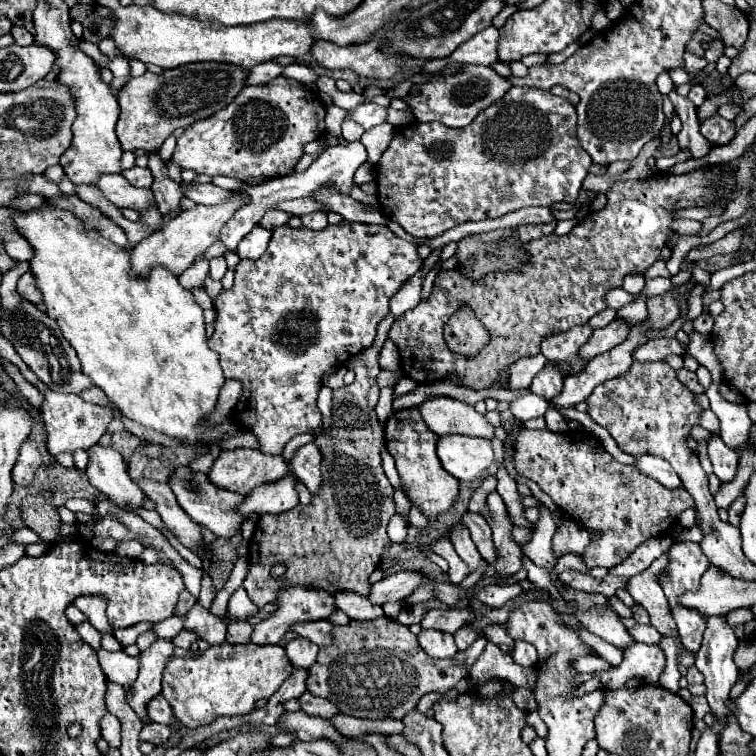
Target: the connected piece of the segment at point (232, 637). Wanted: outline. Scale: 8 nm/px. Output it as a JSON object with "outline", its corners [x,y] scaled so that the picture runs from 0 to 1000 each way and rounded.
{"outline":[[[325,821],[306,823],[300,831],[300,851],[328,852],[335,836],[335,828]]]}

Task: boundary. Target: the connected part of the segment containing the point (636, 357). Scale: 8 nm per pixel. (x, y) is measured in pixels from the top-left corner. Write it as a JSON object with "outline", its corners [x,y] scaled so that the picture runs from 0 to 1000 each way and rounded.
{"outline":[[[861,448],[837,464],[837,478],[843,478],[843,480],[874,478],[877,472],[882,472],[888,467],[893,467],[893,470],[906,467],[906,462],[901,459],[901,454],[896,448]]]}

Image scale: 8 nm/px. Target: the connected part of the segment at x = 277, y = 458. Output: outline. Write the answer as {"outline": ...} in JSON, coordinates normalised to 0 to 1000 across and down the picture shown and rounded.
{"outline":[[[340,594],[292,597],[274,631],[308,652],[327,655],[335,644],[364,639],[382,628],[382,618],[372,602],[351,602]]]}

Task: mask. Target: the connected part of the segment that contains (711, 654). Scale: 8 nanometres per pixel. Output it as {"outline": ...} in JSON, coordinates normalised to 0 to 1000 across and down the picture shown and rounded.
{"outline":[[[938,816],[935,819],[935,832],[933,832],[933,840],[930,840],[930,853],[927,858],[922,861],[922,872],[919,872],[919,882],[930,890],[933,896],[933,909],[935,909],[935,930],[940,935],[940,943],[946,948],[943,959],[940,959],[940,967],[954,975],[956,964],[962,962],[962,948],[964,948],[964,935],[962,935],[962,927],[964,927],[964,914],[967,909],[972,906],[975,896],[978,896],[978,885],[972,882],[970,877],[970,864],[975,858],[975,843],[970,837],[970,832],[959,824],[956,816]]]}

